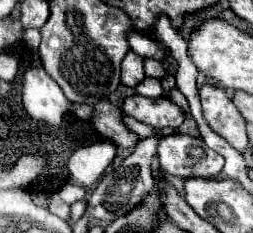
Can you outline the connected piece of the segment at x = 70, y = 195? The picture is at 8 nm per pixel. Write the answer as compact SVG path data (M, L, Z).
M65 185L61 191L59 191L59 197L67 203L67 205L73 205L75 201L83 199L85 197L85 189L79 189L75 185Z

